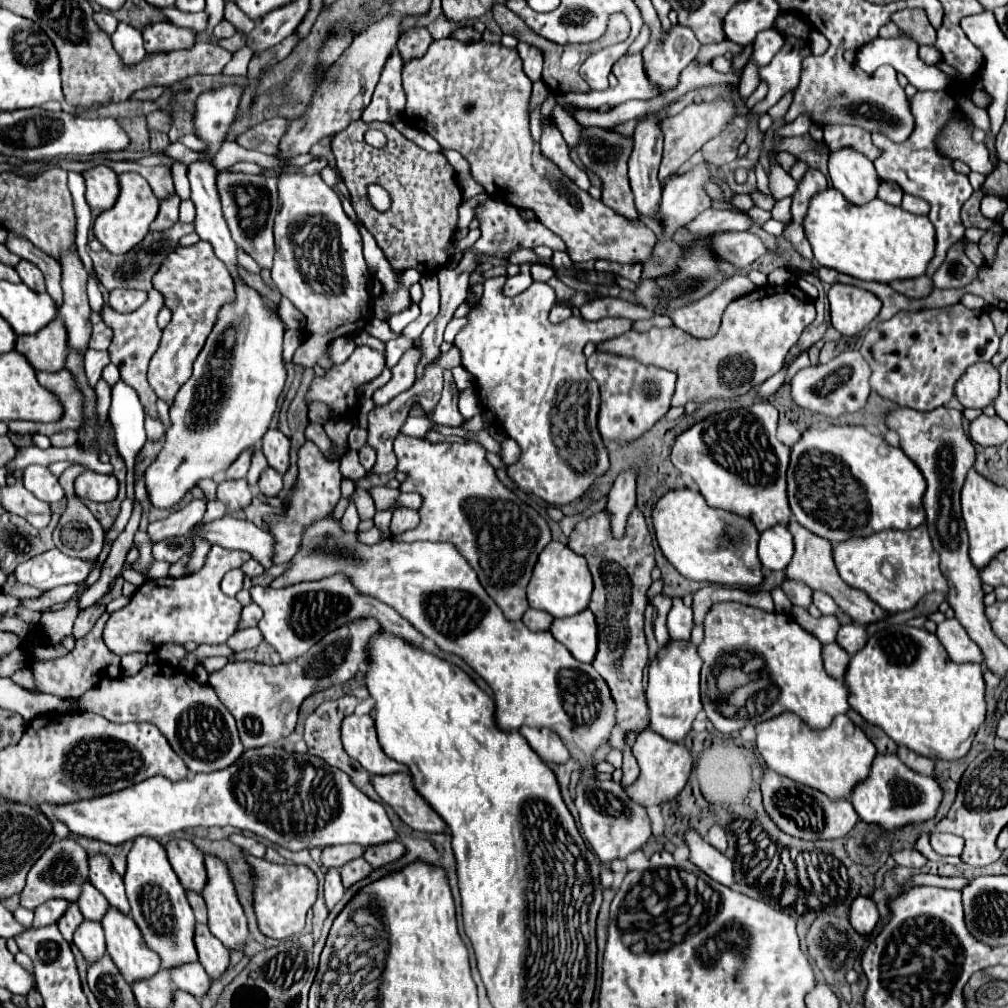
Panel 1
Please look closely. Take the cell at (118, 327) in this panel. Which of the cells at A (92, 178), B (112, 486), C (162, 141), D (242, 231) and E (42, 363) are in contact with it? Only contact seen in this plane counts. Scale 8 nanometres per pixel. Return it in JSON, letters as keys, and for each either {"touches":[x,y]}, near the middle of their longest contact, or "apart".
{"A":"apart","B":"apart","C":"apart","D":"apart","E":"apart"}

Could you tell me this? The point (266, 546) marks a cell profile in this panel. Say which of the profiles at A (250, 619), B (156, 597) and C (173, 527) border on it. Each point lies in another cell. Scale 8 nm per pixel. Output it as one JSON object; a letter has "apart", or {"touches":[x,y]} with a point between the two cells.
{"A":"apart","B":{"touches":[233,548]},"C":{"touches":[193,526]}}

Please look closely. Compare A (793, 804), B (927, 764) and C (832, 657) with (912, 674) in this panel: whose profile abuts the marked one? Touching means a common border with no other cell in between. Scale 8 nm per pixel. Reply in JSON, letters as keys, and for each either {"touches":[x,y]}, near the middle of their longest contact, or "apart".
{"A":"apart","B":{"touches":[916,753]},"C":{"touches":[847,668]}}

